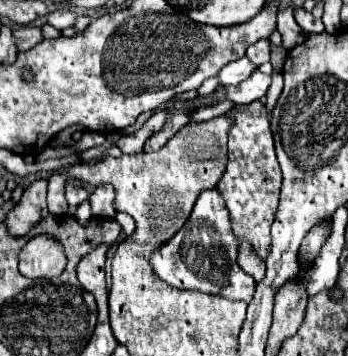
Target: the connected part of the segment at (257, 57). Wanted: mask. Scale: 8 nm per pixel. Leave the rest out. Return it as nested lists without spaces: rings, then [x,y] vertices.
[[[256,41],[252,43],[248,49],[246,49],[246,57],[256,65],[260,67],[262,63],[270,61],[270,41]]]

